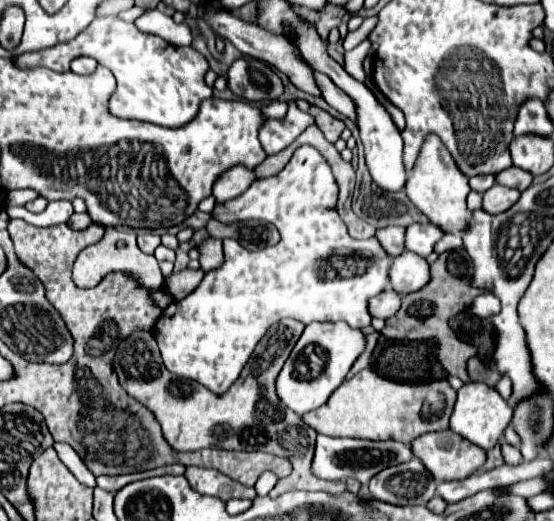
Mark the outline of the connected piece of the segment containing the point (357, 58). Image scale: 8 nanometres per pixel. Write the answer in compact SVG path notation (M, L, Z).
M363 41L363 43L359 43L355 49L351 49L351 51L347 51L343 57L345 57L345 71L355 79L355 81L359 81L359 83L367 83L367 73L365 73L365 69L363 69L363 61L365 61L365 55L367 55L367 51L369 51L369 47L371 47L371 43L369 41Z

